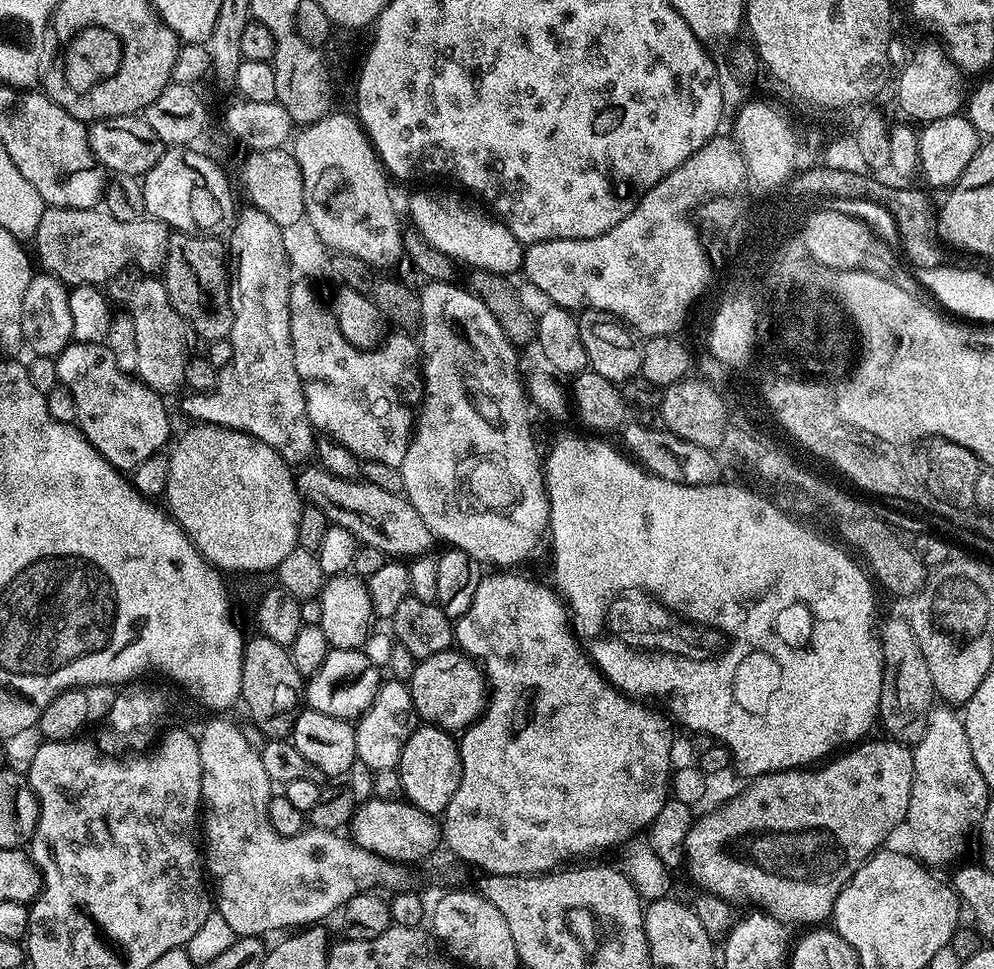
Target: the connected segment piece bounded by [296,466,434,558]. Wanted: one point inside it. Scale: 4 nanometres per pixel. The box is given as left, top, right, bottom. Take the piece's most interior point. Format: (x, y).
(386, 520)

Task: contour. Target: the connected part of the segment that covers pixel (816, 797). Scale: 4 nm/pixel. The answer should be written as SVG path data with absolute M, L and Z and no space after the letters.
M891 738L883 739L869 739L867 742L861 743L859 746L840 754L845 754L845 756L837 755L835 757L837 760L833 764L825 763L823 766L816 766L811 770L788 768L785 772L771 772L765 776L755 777L749 783L752 785L745 792L738 793L729 804L724 804L721 808L716 808L713 812L706 813L701 820L699 817L693 823L692 829L689 830L684 850L687 867L692 867L692 872L696 875L697 882L701 884L700 888L705 893L718 895L729 902L746 899L754 900L760 903L757 905L760 905L769 915L776 917L781 922L793 920L796 924L808 924L804 926L823 925L831 917L838 894L842 894L842 890L850 882L850 878L854 878L854 874L872 857L873 852L885 847L884 839L899 824L903 825L908 818L908 808L910 807L910 798L912 797L912 783L914 782L912 748L907 744L901 744L898 740Z

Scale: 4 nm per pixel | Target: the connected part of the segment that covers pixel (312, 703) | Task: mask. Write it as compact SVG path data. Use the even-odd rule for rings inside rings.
M329 647L322 666L314 675L306 680L306 704L311 711L318 714L330 714L330 718L342 718L352 722L359 718L374 702L374 694L378 694L382 683L381 669L370 658L366 658L363 650L351 648Z

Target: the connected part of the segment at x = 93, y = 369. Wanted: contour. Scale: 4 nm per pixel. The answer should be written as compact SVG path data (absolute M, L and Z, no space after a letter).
M73 342L67 344L60 355L55 357L60 384L70 394L74 394L74 406L78 406L76 424L80 433L110 462L121 470L131 470L142 466L150 457L161 451L160 447L168 440L172 424L168 421L168 408L164 405L165 397L149 388L143 380L123 373L115 362L114 354L108 345Z

